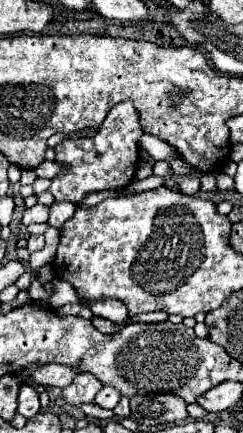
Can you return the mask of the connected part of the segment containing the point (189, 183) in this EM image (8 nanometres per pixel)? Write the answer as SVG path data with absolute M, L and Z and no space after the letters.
M173 170L169 175L177 183L179 190L186 195L195 195L200 190L200 179L198 177L179 176Z

